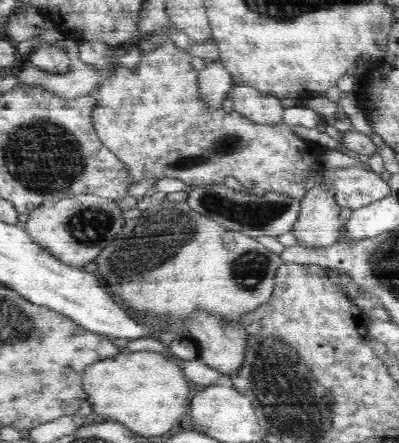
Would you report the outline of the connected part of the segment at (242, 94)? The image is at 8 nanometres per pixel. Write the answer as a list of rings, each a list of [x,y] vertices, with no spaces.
[[[237,85],[229,92],[233,100],[232,110],[262,125],[274,125],[282,122],[284,111],[280,98],[264,93],[249,85]]]

